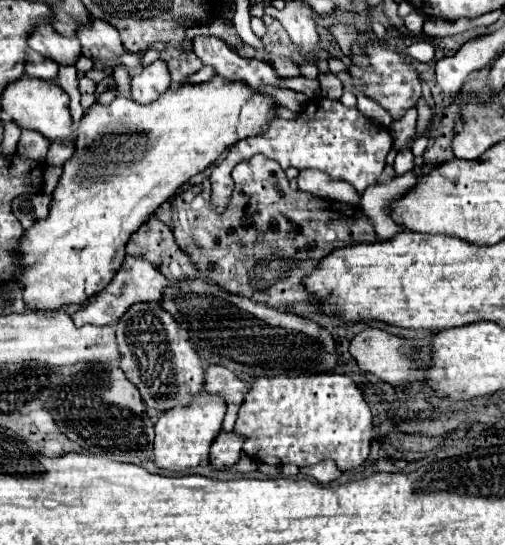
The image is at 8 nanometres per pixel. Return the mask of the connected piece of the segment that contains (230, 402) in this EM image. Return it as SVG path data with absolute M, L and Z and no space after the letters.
M210 365L206 369L206 385L204 387L208 393L224 399L226 417L222 421L222 429L232 431L234 421L236 421L236 413L240 409L240 403L244 399L244 391L248 389L248 385L244 381L236 379L236 375L232 371L218 367L218 365Z

